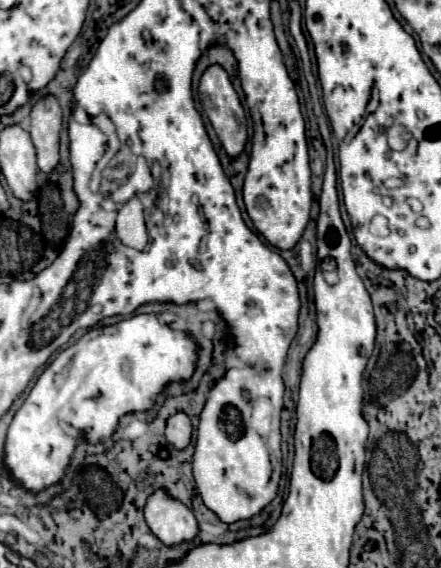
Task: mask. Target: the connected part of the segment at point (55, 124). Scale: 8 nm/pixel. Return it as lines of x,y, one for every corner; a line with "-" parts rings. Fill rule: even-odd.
56,97
40,99
30,113
30,137
36,145
38,167
42,173
50,173
58,161
58,145
60,145
60,129
62,129
62,111
58,107

